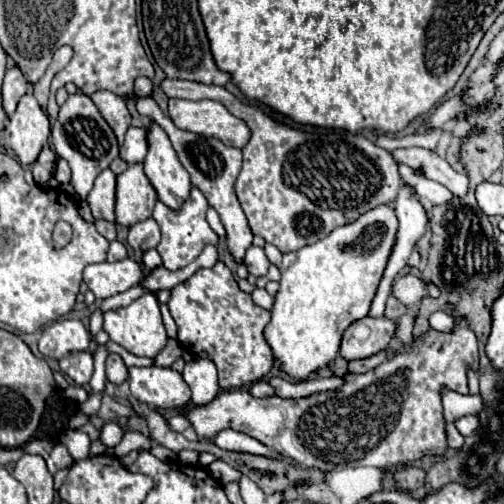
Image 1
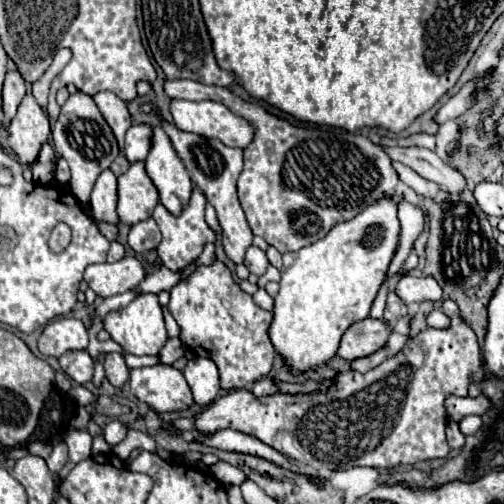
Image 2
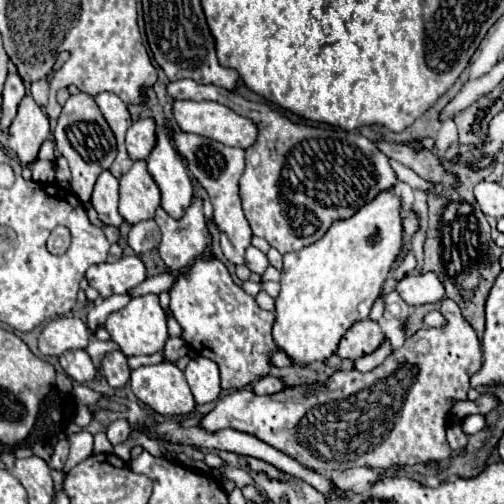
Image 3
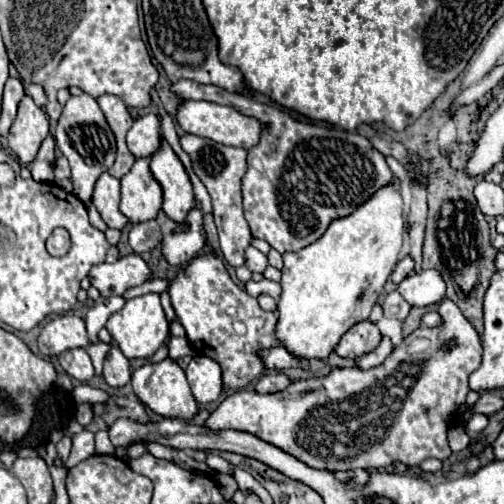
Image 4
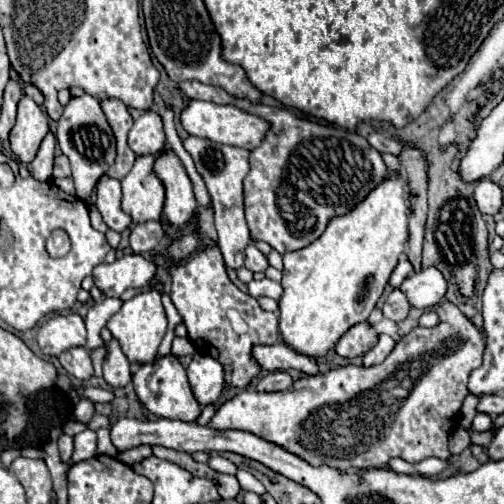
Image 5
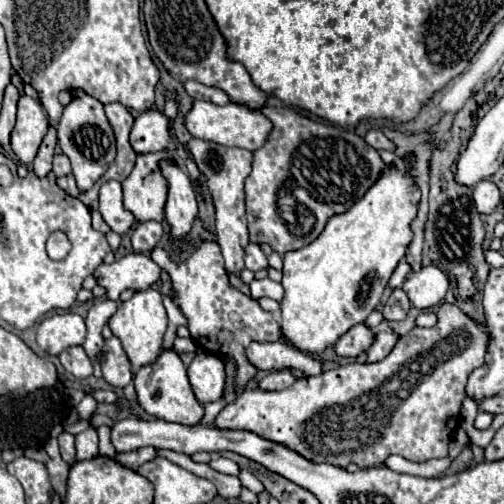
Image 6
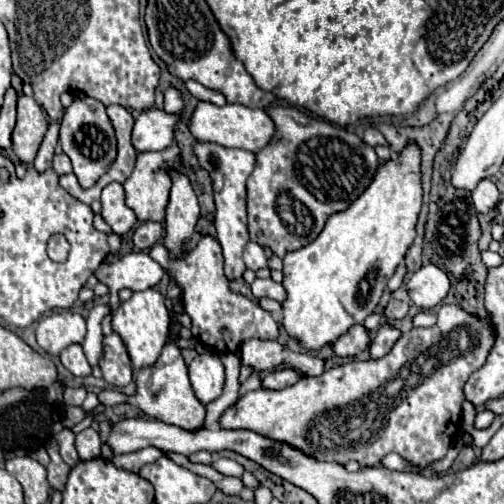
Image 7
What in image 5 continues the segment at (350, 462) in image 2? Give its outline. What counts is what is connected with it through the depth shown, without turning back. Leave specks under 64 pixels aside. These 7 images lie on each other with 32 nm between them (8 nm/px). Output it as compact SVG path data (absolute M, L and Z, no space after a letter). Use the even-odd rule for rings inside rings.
M448 300L438 306L438 316L438 326L418 326L406 334L382 364L370 368L354 364L334 368L326 374L300 378L284 392L258 392L254 388L242 390L240 394L220 404L210 420L210 426L214 430L234 428L252 432L300 456L312 466L330 466L340 472L348 468L386 468L392 458L402 458L412 464L430 456L448 460L448 432L454 428L462 402L468 394L468 376L482 364L484 338L482 332L460 312L460 308Z

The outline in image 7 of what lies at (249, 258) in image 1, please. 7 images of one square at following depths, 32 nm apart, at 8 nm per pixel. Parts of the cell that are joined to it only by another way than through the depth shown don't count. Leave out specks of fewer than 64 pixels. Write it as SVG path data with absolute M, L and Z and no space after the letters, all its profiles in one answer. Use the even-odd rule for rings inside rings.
M248 242L248 244L246 244L244 262L246 262L246 268L250 268L250 270L254 270L254 272L268 266L268 258L266 258L262 246L256 244L256 242Z

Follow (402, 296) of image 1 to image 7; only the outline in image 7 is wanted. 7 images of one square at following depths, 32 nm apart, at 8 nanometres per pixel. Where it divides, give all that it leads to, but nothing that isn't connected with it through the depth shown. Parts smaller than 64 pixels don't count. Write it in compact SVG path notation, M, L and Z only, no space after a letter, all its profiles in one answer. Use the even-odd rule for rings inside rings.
M428 264L428 266L422 266L418 272L414 272L410 280L404 284L404 288L408 290L410 300L418 308L430 310L444 300L450 288L450 280L444 270L440 270L434 264Z

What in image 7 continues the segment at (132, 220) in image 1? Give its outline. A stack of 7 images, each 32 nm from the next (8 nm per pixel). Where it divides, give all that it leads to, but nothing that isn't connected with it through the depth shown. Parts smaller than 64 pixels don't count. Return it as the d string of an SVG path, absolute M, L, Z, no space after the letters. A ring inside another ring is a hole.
M176 144L168 146L162 152L138 154L134 172L122 184L124 192L126 192L126 204L130 210L134 210L134 214L140 222L146 222L146 220L162 222L164 220L164 212L166 212L166 204L168 204L168 192L170 192L170 178L166 174L166 168L180 168L180 148Z

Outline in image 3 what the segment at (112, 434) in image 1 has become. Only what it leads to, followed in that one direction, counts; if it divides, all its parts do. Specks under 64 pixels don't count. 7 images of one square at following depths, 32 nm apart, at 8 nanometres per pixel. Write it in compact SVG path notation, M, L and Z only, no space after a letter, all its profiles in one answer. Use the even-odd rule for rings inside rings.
M114 420L114 422L106 428L106 438L110 440L112 446L116 446L116 444L124 442L124 440L130 436L132 430L134 430L134 428L132 428L126 420Z

